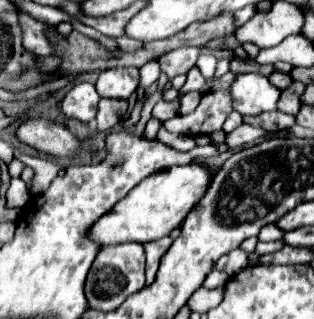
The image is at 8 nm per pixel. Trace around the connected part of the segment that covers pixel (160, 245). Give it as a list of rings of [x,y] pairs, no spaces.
[[[165,236],[165,238],[159,238],[159,240],[143,244],[145,246],[145,254],[147,254],[147,284],[151,284],[155,280],[155,274],[157,274],[157,268],[159,268],[159,260],[169,250],[171,242],[173,242],[171,236]]]

